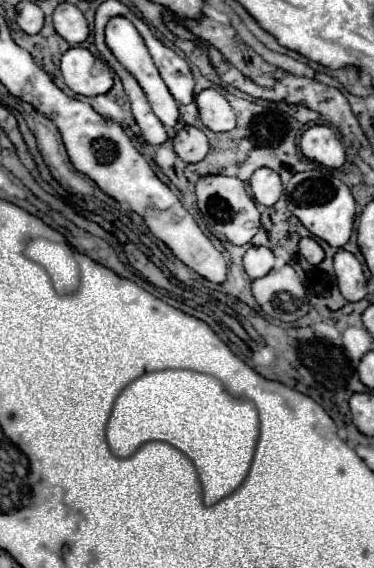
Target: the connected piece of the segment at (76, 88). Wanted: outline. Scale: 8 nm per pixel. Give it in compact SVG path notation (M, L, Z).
M73 47L61 57L61 73L67 87L77 95L95 97L113 87L111 67L83 47Z

